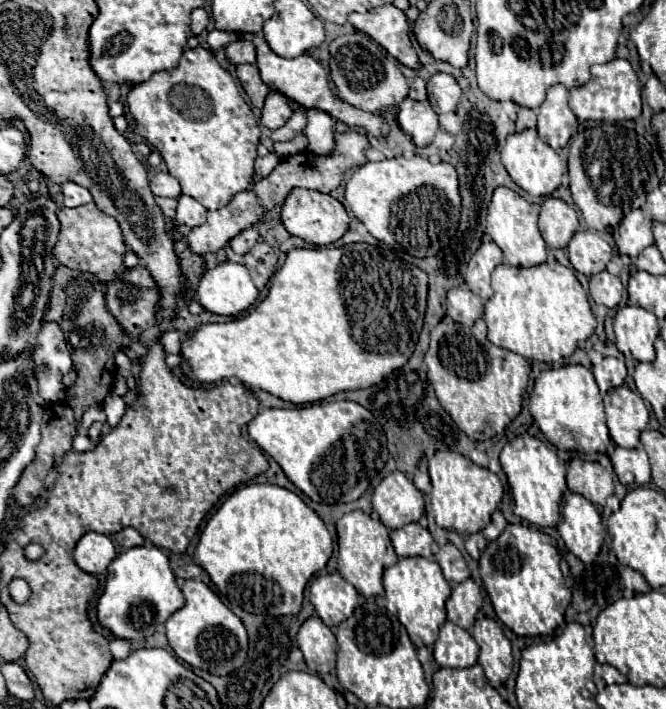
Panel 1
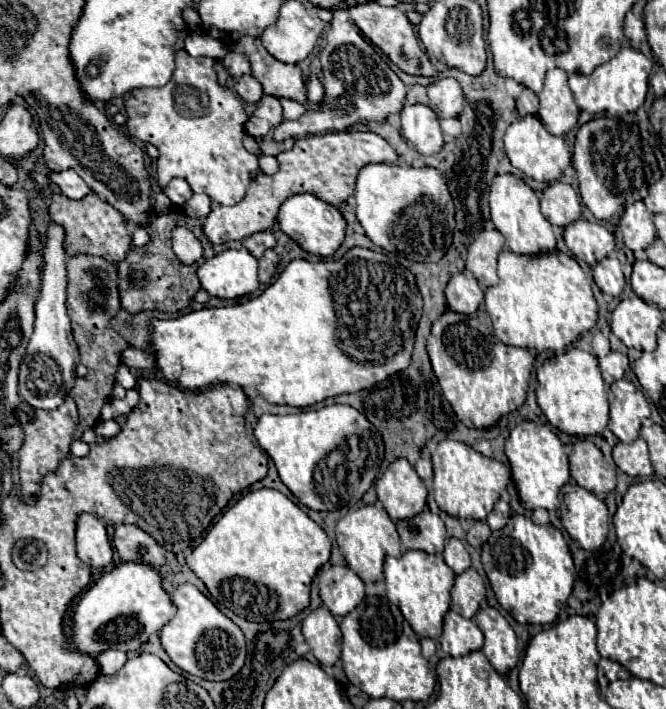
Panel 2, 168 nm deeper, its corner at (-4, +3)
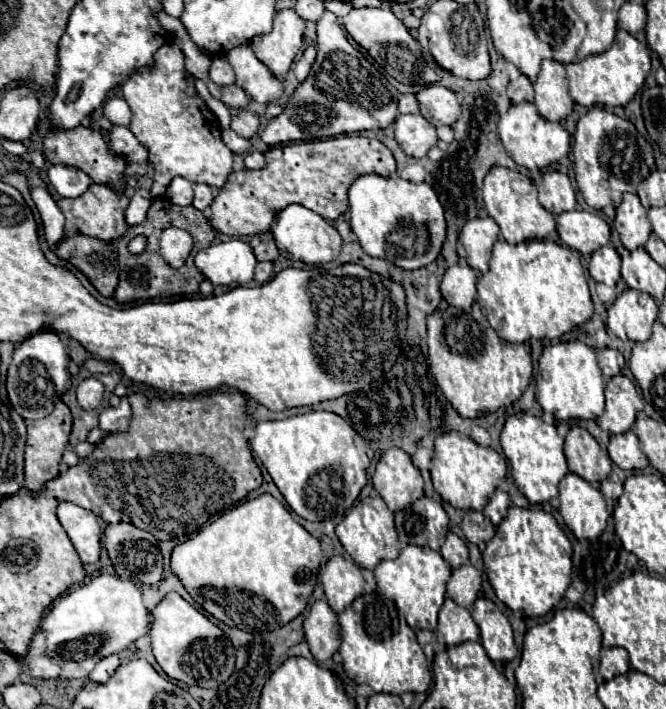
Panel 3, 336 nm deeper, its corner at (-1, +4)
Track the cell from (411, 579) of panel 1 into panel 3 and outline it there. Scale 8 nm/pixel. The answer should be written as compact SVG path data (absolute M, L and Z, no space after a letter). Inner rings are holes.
M405 547L397 559L381 561L375 567L379 591L393 599L399 611L405 613L405 619L411 629L437 629L437 613L445 601L445 587L451 575L449 563L441 557L439 551L429 551L429 547Z

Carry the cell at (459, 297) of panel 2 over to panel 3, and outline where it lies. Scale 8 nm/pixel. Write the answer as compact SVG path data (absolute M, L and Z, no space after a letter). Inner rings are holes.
M459 261L457 265L449 267L441 281L441 293L449 305L469 311L469 307L473 305L473 301L477 297L475 271L465 261Z

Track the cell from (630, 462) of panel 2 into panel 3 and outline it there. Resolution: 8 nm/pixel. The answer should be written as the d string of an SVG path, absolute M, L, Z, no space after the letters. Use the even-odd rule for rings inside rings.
M633 431L611 437L609 457L617 467L625 471L643 471L649 465L645 453L641 451L641 443Z

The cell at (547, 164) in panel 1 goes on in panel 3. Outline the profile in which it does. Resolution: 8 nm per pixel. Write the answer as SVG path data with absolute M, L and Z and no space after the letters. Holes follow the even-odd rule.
M533 103L511 105L511 109L499 121L499 137L511 159L529 171L547 169L553 163L559 163L563 157L567 157L571 143L571 137L565 131L565 127L561 123L551 123L547 119L541 119Z

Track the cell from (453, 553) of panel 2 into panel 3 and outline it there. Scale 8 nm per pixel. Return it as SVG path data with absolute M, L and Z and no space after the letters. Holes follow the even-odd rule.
M449 533L447 539L445 539L445 545L441 547L441 557L455 569L455 567L461 567L465 563L469 563L469 553L467 553L467 547L465 543L455 535L455 533Z

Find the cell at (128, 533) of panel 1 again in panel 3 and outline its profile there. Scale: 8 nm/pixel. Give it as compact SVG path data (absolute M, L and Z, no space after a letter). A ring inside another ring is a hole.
M131 523L107 525L105 547L109 551L109 559L111 559L119 577L129 577L129 579L135 579L135 581L147 583L147 585L157 585L161 581L161 577L163 577L163 557L161 557L157 539L151 533L141 531Z

